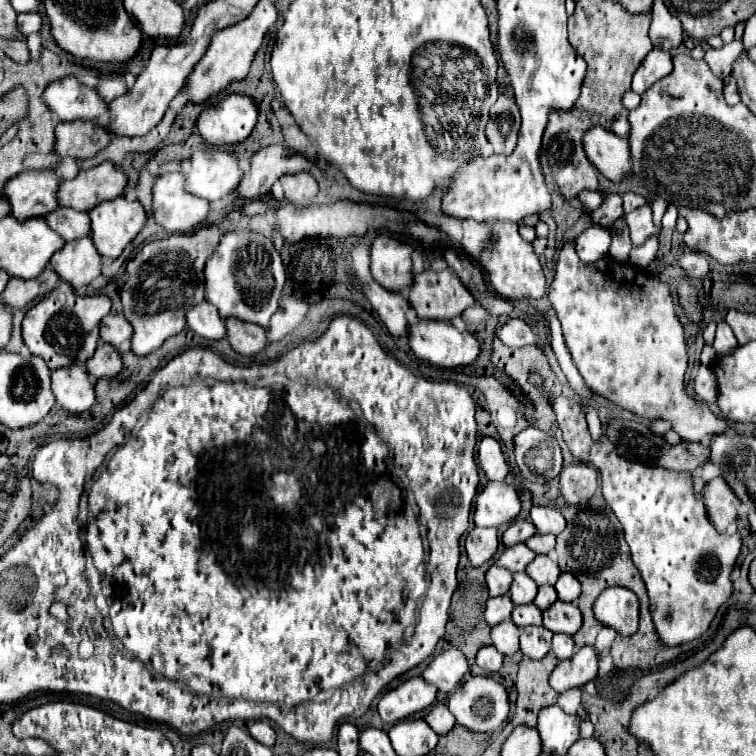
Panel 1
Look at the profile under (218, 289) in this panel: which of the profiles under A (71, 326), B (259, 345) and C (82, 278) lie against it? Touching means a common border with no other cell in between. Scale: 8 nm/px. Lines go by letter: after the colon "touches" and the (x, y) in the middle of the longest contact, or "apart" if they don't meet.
A: apart
B: touches (247, 321)
C: apart

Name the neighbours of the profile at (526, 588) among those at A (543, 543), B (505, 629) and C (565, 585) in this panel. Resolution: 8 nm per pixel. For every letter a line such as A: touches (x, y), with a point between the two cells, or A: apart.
A: apart
B: apart
C: apart

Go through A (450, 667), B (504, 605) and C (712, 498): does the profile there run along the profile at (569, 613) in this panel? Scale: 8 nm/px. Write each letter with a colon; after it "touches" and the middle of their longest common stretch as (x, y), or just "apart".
A: apart
B: apart
C: apart

